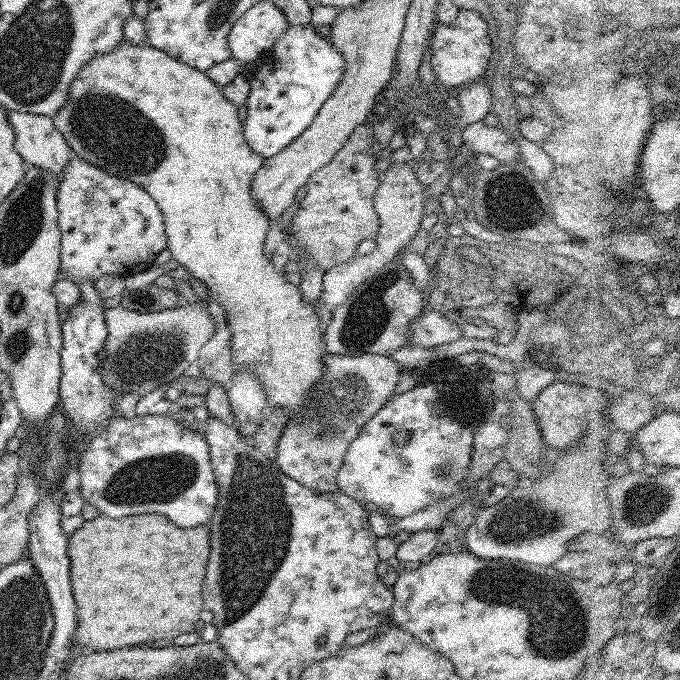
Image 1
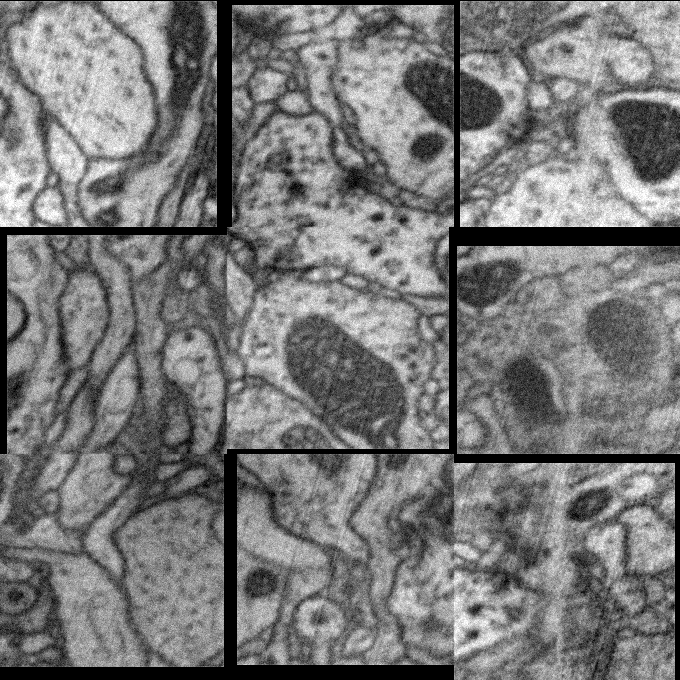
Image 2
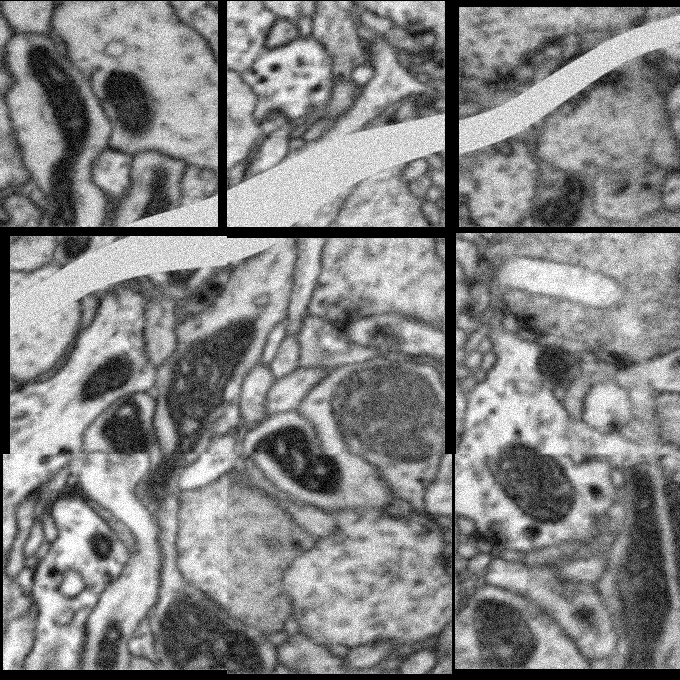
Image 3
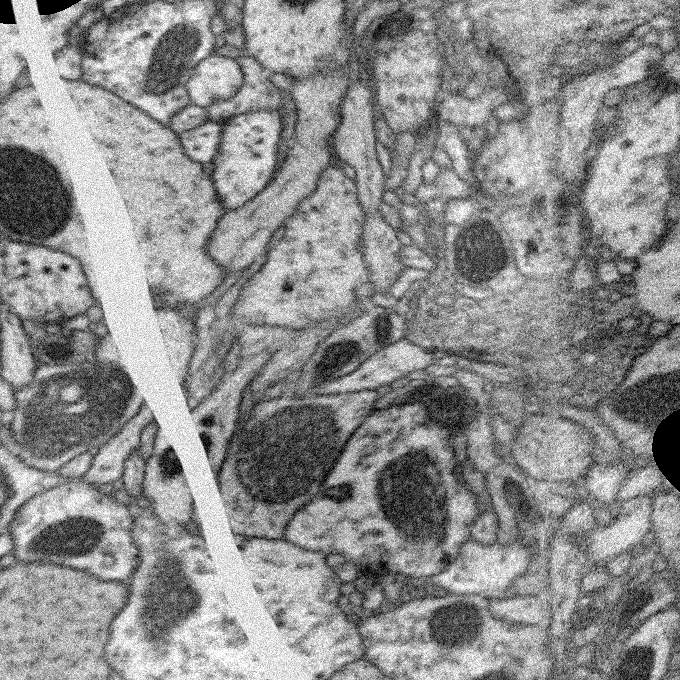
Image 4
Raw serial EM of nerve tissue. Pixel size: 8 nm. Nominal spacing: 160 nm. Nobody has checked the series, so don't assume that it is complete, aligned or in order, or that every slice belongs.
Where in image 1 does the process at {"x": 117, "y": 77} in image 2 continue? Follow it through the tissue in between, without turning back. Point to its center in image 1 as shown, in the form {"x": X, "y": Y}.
{"x": 137, "y": 113}

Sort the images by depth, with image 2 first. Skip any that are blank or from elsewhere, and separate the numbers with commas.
2, 3, 4, 1

